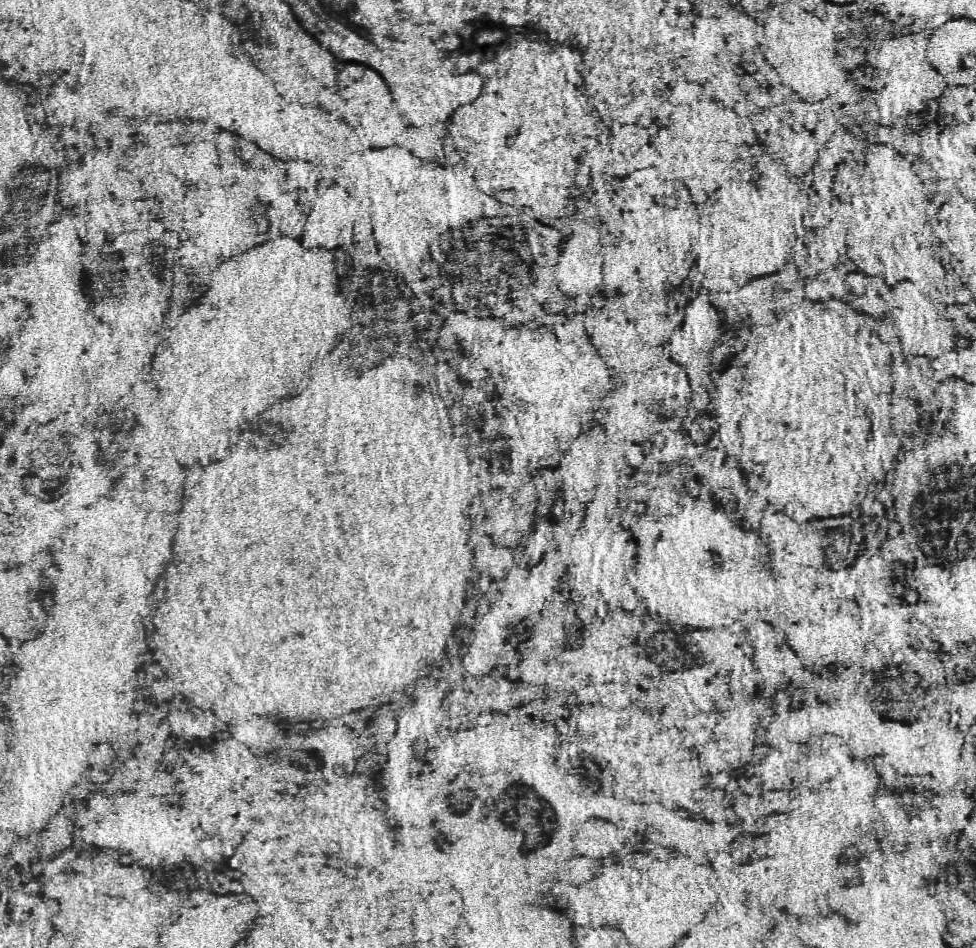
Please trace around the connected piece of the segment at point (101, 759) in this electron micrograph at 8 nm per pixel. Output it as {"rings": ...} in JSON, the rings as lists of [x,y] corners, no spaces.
{"rings":[[[99,742],[93,752],[91,752],[91,766],[93,768],[103,768],[103,770],[109,770],[111,764],[115,762],[117,754],[115,754],[115,748],[109,744],[109,742]]]}

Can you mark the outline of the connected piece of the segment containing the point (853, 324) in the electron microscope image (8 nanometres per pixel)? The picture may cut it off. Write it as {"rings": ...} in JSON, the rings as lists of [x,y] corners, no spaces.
{"rings":[[[809,300],[799,302],[795,308],[791,308],[791,312],[781,316],[769,328],[769,334],[755,346],[755,349],[752,348],[752,345],[749,346],[744,355],[736,358],[721,377],[723,382],[719,384],[719,390],[733,390],[723,402],[719,402],[718,417],[721,421],[719,438],[725,438],[722,447],[726,453],[724,462],[726,470],[735,469],[735,454],[739,453],[739,462],[743,466],[743,476],[745,476],[749,490],[763,496],[769,504],[773,504],[777,510],[785,512],[797,524],[809,524],[817,518],[849,514],[873,490],[873,486],[885,476],[885,472],[889,470],[889,466],[893,464],[893,460],[897,458],[899,448],[901,448],[901,440],[891,426],[891,418],[893,418],[893,384],[891,384],[893,370],[891,370],[891,364],[893,364],[891,348],[879,336],[879,324],[871,316],[867,316],[865,312],[857,312],[849,304],[839,302],[839,300],[829,300],[825,304],[815,304]]]}

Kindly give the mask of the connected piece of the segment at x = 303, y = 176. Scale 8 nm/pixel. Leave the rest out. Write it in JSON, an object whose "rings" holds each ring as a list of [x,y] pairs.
{"rings":[[[305,160],[291,162],[291,164],[287,164],[285,172],[287,172],[287,182],[293,188],[303,188],[303,190],[317,188],[317,174],[309,162],[305,162]]]}

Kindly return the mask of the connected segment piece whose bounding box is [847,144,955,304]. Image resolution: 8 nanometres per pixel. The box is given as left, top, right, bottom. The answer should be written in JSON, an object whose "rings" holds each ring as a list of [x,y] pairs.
{"rings":[[[873,144],[865,152],[865,166],[863,166],[863,172],[859,178],[857,192],[855,192],[853,202],[851,202],[851,230],[849,230],[849,238],[847,238],[851,262],[863,274],[879,278],[889,286],[893,286],[899,280],[911,280],[923,290],[923,294],[931,302],[953,304],[953,300],[955,300],[953,280],[951,280],[951,276],[947,278],[947,272],[933,260],[933,256],[929,252],[929,244],[927,244],[929,226],[931,226],[933,216],[935,216],[935,212],[929,204],[925,186],[915,176],[911,164],[903,156],[899,156],[891,146]]]}

